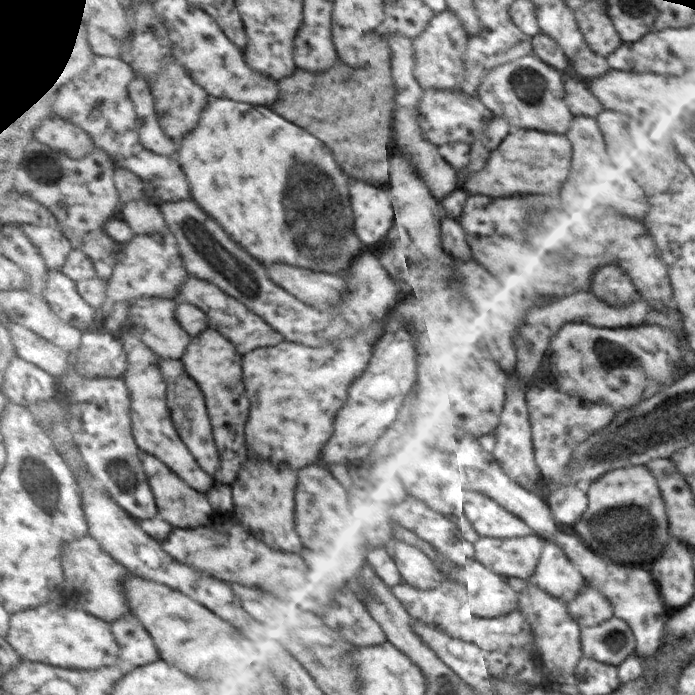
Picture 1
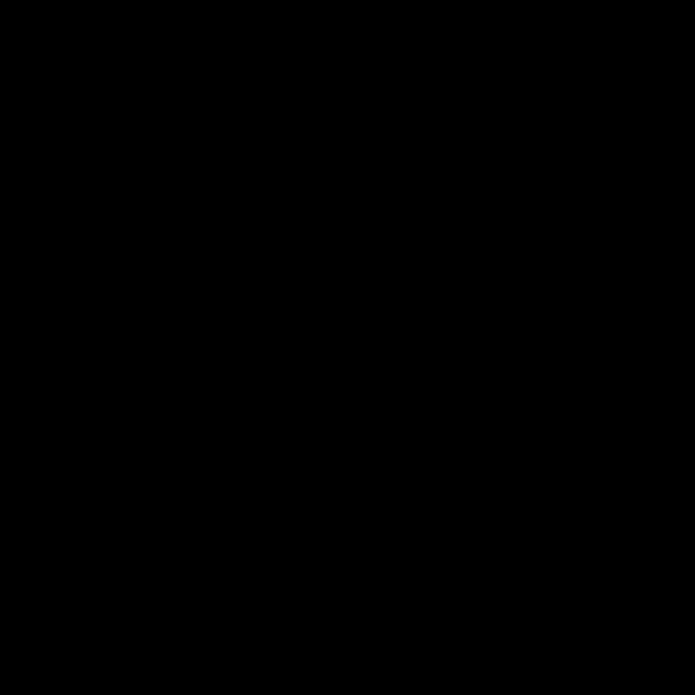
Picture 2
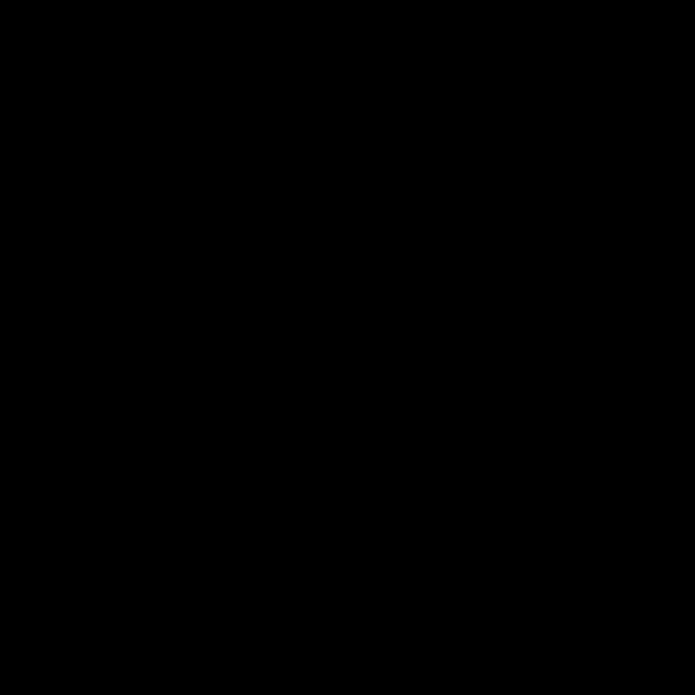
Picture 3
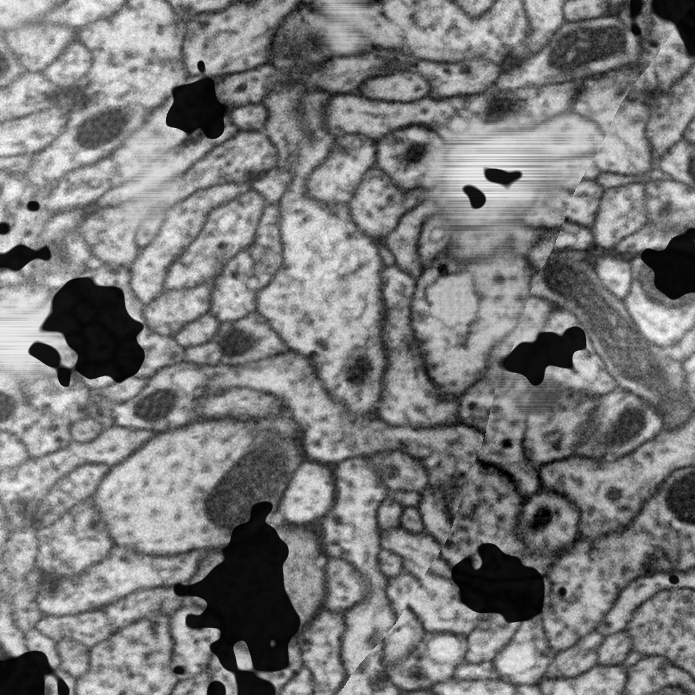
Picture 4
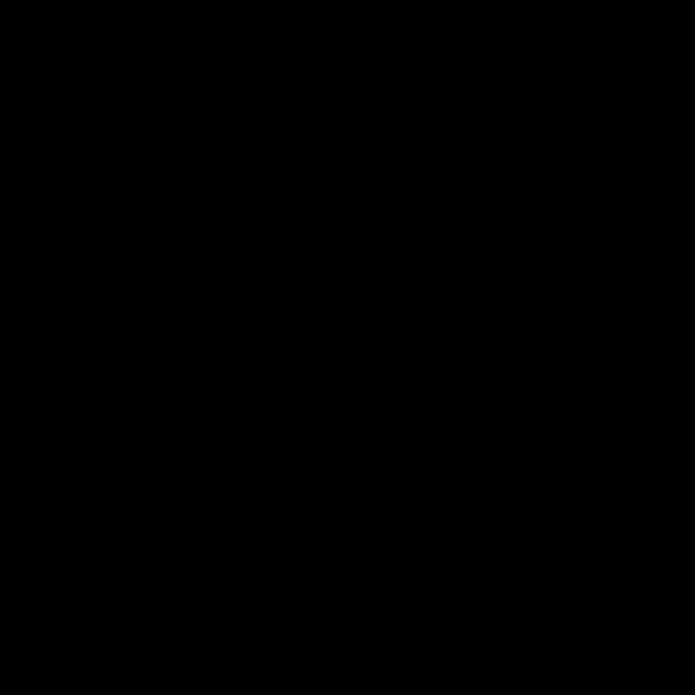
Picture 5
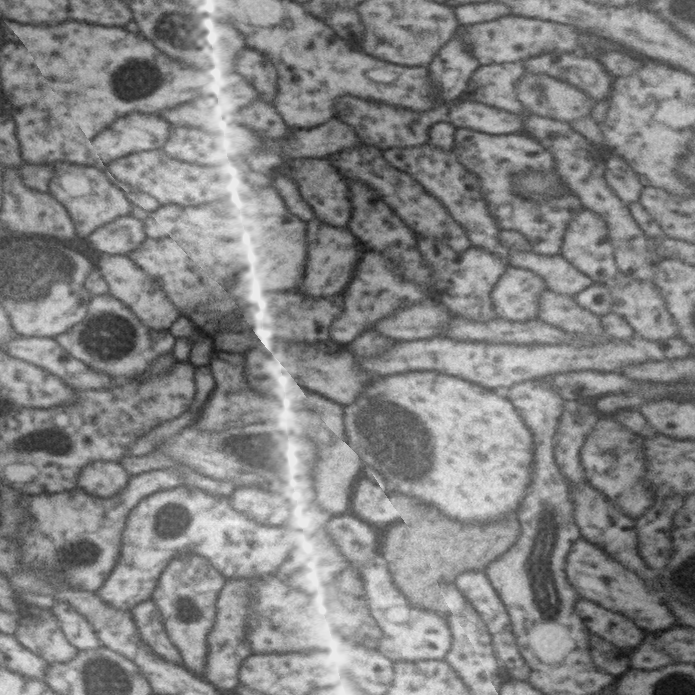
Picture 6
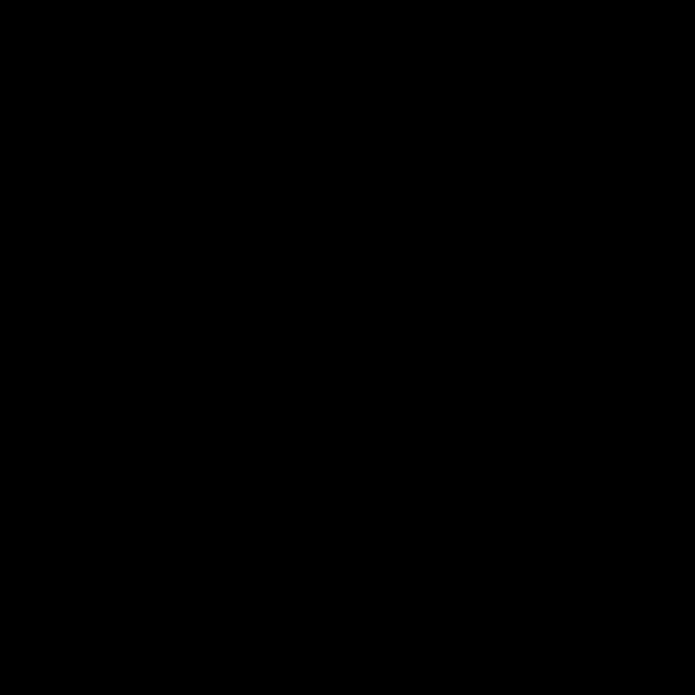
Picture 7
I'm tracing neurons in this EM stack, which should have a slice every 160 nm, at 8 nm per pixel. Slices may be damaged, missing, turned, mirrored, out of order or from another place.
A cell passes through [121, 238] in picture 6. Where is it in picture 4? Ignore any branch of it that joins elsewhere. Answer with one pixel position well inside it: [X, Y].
[578, 202]

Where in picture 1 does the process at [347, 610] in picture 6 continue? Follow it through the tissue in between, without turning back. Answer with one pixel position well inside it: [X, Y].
[438, 52]

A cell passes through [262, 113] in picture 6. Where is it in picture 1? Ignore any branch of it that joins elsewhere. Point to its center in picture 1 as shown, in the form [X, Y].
[346, 616]

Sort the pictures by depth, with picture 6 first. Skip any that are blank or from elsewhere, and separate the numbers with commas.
6, 1, 4

